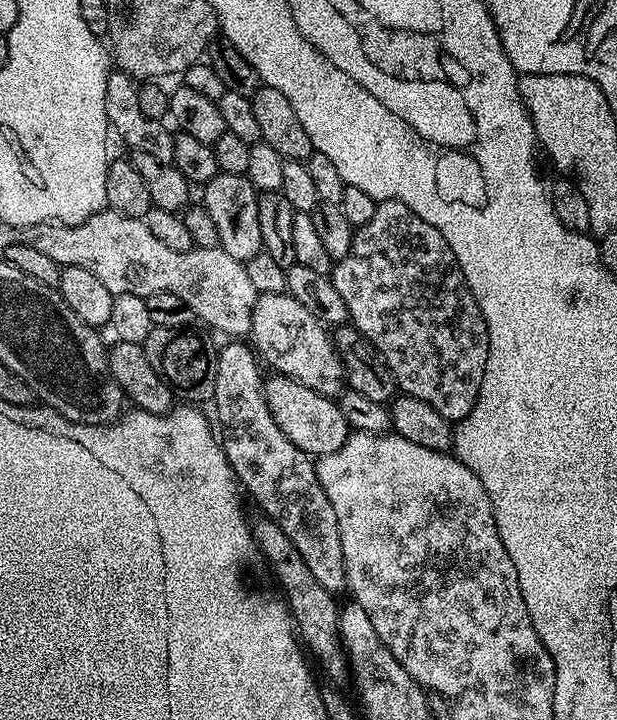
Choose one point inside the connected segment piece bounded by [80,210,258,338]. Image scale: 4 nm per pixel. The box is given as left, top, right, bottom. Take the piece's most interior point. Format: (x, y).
(122, 252)

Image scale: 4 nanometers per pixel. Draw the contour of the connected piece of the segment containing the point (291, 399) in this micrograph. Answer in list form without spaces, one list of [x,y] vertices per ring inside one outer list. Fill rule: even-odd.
[[[272,374],[264,381],[264,392],[271,417],[278,424],[286,438],[300,450],[313,458],[333,453],[345,444],[350,429],[339,403],[328,396],[322,396],[309,387],[302,386],[288,376]]]

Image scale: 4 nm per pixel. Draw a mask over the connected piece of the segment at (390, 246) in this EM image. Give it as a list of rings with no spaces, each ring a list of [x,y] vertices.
[[[381,200],[376,205],[374,218],[370,218],[370,222],[366,222],[362,227],[353,231],[350,254],[346,258],[335,261],[330,273],[330,278],[334,282],[334,290],[338,290],[342,302],[346,302],[351,327],[357,328],[371,342],[377,357],[386,369],[387,375],[396,379],[397,389],[405,396],[422,398],[422,402],[430,402],[430,406],[434,406],[434,410],[438,410],[438,414],[442,414],[442,418],[446,418],[449,422],[462,421],[470,414],[470,410],[478,398],[478,390],[482,386],[482,374],[486,370],[486,358],[488,357],[486,322],[478,310],[476,297],[470,294],[467,284],[457,275],[459,271],[460,267],[446,242],[446,238],[442,238],[442,234],[438,234],[438,230],[434,230],[434,226],[430,226],[430,222],[422,222],[422,218],[418,218],[418,214],[414,214],[414,210],[410,210],[410,206],[406,206],[402,202]]]

